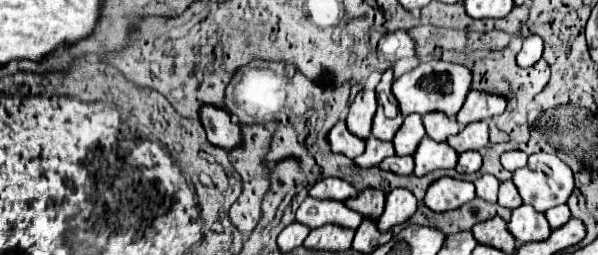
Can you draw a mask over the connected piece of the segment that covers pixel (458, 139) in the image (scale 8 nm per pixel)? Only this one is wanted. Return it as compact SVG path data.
M472 122L466 124L464 130L460 130L456 136L450 136L446 140L458 154L466 150L480 150L488 142L488 122Z

